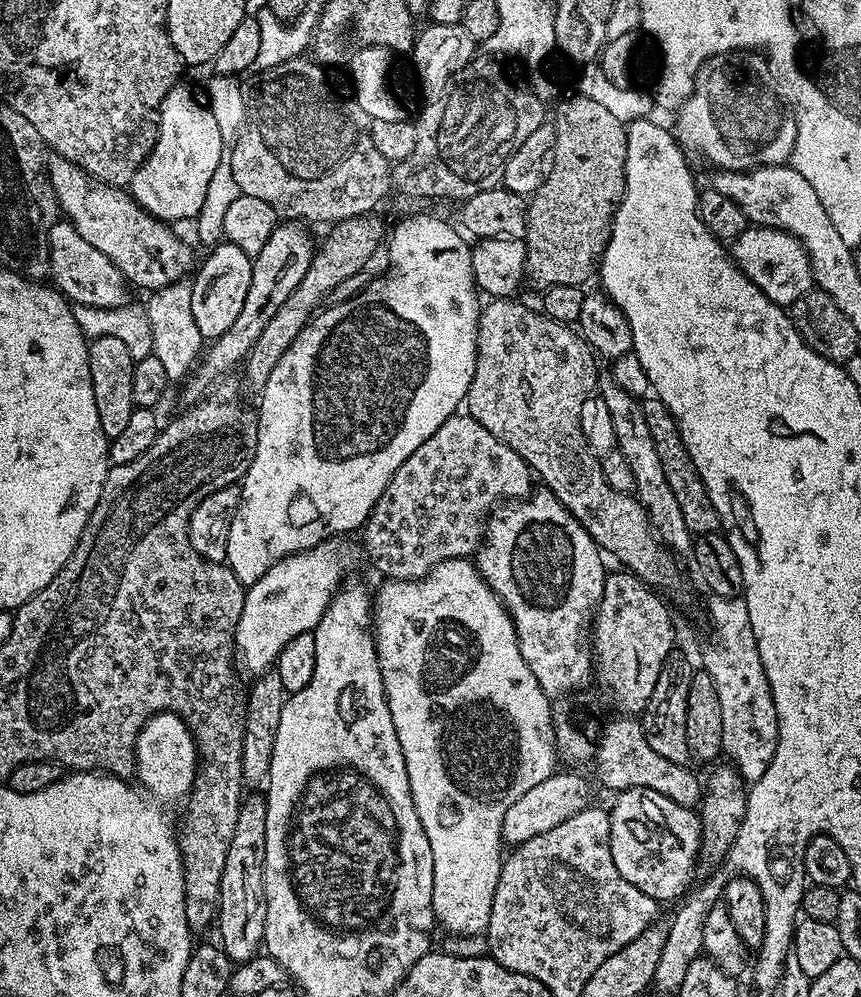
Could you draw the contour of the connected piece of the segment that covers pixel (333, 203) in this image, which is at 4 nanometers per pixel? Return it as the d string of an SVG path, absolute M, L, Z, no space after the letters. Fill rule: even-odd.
M307 55L294 57L290 61L282 62L281 65L271 66L265 72L259 73L255 77L253 84L248 88L248 98L246 97L246 119L243 129L236 136L234 143L230 148L230 159L232 162L232 173L234 182L238 182L241 193L250 198L262 198L262 202L270 202L270 206L276 211L277 217L283 218L288 222L303 222L305 225L324 224L331 226L340 223L341 220L349 220L355 216L369 215L384 200L388 188L390 192L390 161L374 146L372 137L372 121L368 115L360 109L359 106L351 99L343 100L342 97L336 96L332 89L332 84L328 81L328 76L323 67L317 64L315 59Z

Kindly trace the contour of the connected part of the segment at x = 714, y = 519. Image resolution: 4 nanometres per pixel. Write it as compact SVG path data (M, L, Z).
M655 398L645 399L643 406L646 414L646 426L650 426L650 438L654 438L654 450L658 450L658 462L662 462L662 474L666 474L666 482L670 482L670 490L674 490L674 498L682 510L682 518L686 522L689 532L699 537L708 532L721 531L720 515L712 505L710 494L706 490L702 478L697 474L694 462L689 458L688 451L684 449L684 443L680 437L680 425L677 424L675 416L670 414L670 410L661 400Z

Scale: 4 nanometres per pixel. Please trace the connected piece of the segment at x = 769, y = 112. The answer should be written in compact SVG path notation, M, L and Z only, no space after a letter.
M713 54L699 65L700 73L696 76L696 85L692 93L684 100L680 113L676 116L675 135L685 149L693 148L701 152L716 170L725 172L748 172L752 168L765 168L791 161L796 137L796 121L784 117L776 100L764 88L759 88L752 80L740 80L740 68L735 59L724 54Z

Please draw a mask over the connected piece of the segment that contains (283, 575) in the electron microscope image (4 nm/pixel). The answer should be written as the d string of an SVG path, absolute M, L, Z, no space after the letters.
M335 539L325 540L310 550L282 558L258 582L247 585L242 618L236 627L234 656L253 677L261 676L275 665L286 642L298 634L315 633L318 622L322 622L322 614L326 614L345 579L344 556L336 544L339 543Z

